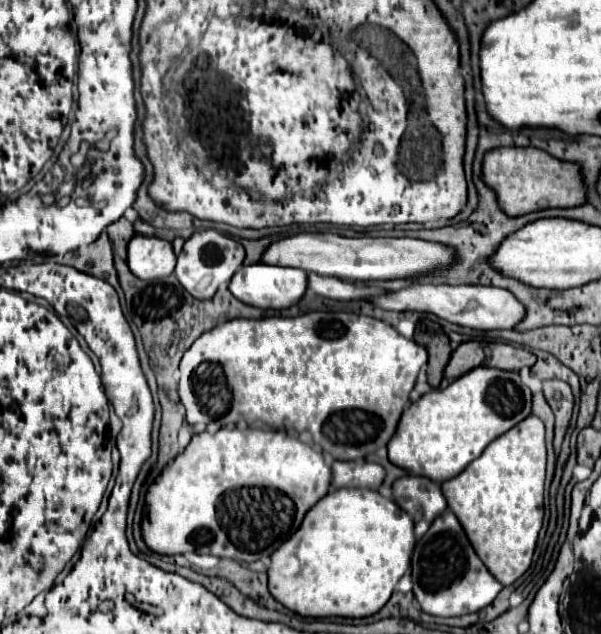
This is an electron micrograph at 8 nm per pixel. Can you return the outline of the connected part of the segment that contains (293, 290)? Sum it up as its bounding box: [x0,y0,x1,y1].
[229,263,307,309]

